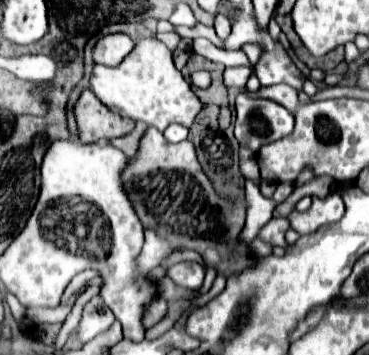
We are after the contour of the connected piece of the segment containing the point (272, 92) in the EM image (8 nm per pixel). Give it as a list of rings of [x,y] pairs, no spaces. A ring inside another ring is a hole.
[[[284,84],[268,86],[268,88],[262,88],[258,94],[252,94],[252,96],[270,98],[270,100],[282,104],[290,114],[296,114],[296,108],[298,108],[298,92],[292,90],[290,86],[284,86]]]

